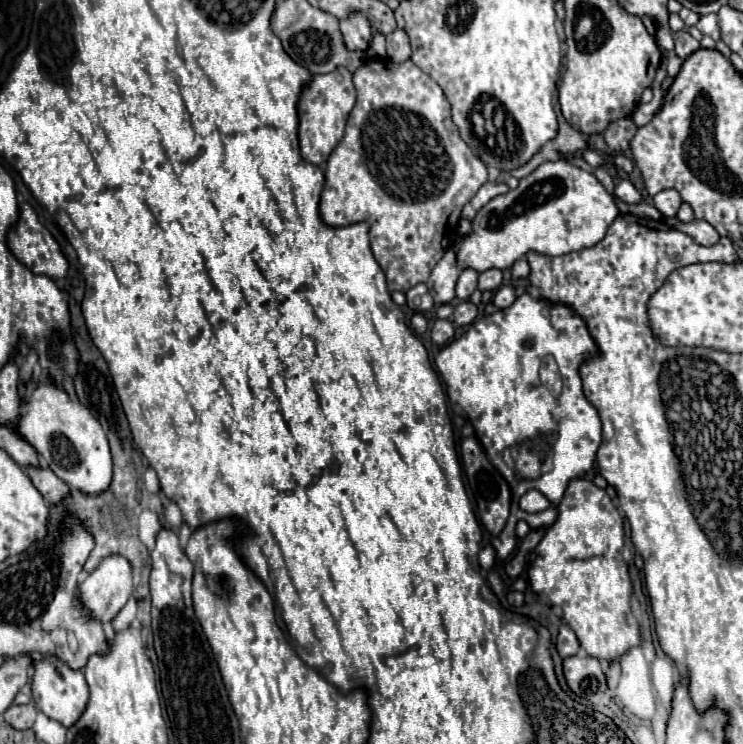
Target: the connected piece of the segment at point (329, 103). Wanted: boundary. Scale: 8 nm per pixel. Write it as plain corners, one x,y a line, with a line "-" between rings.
334,69
334,73
312,77
312,81
302,91
298,103
298,115
300,115
298,137
300,137
300,151
306,161
324,167
328,155
344,135
344,127
354,103
356,103
356,89
352,83
352,73
348,69

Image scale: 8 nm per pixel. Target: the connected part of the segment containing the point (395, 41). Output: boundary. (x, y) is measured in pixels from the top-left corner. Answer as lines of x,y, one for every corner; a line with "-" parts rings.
394,29
394,33
386,35
386,51
388,59
394,63
402,63
410,59
410,41
402,29

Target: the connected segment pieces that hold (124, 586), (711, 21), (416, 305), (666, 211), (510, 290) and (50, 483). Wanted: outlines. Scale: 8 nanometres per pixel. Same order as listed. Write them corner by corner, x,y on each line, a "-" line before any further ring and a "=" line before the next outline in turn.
122,555
102,559
102,563
80,581
78,593
94,619
102,623
112,621
134,593
130,561
=
710,13
710,15
704,15
696,27
704,33
704,35
710,35
714,41
720,41
720,25
718,25
718,15
716,13
=
424,283
412,287
408,293
406,293
406,301
408,301
408,307
412,311
418,311
418,313
424,313
424,311
430,311
434,307
432,303
432,297
428,295
428,289
=
664,189
658,195
654,195
654,205
664,217
676,217
678,207
682,205
682,197
674,189
=
504,285
504,287
500,287
500,289
496,291
496,295
494,295
494,305
496,305
496,309
508,309
508,307
514,303
514,299
516,299
514,287
=
28,465
28,467
24,467
24,471
48,503
58,503
62,497
68,495
68,485
62,479
58,479
50,467

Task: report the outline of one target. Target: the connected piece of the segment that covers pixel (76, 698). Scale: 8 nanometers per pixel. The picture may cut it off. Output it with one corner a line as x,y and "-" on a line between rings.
48,655
42,659
32,661
34,675
32,675
32,697
36,707
48,715
50,719
60,721
64,727
70,727
78,721
82,715
86,703
88,703
88,685
84,679
82,669
70,669
62,659
56,655

